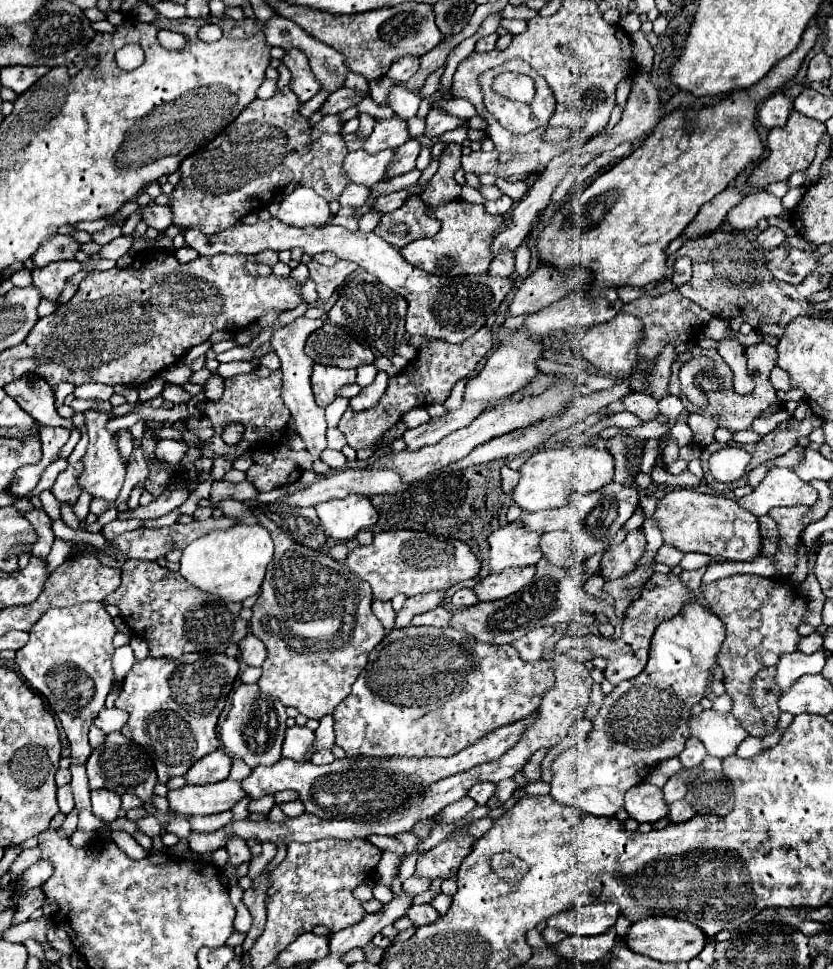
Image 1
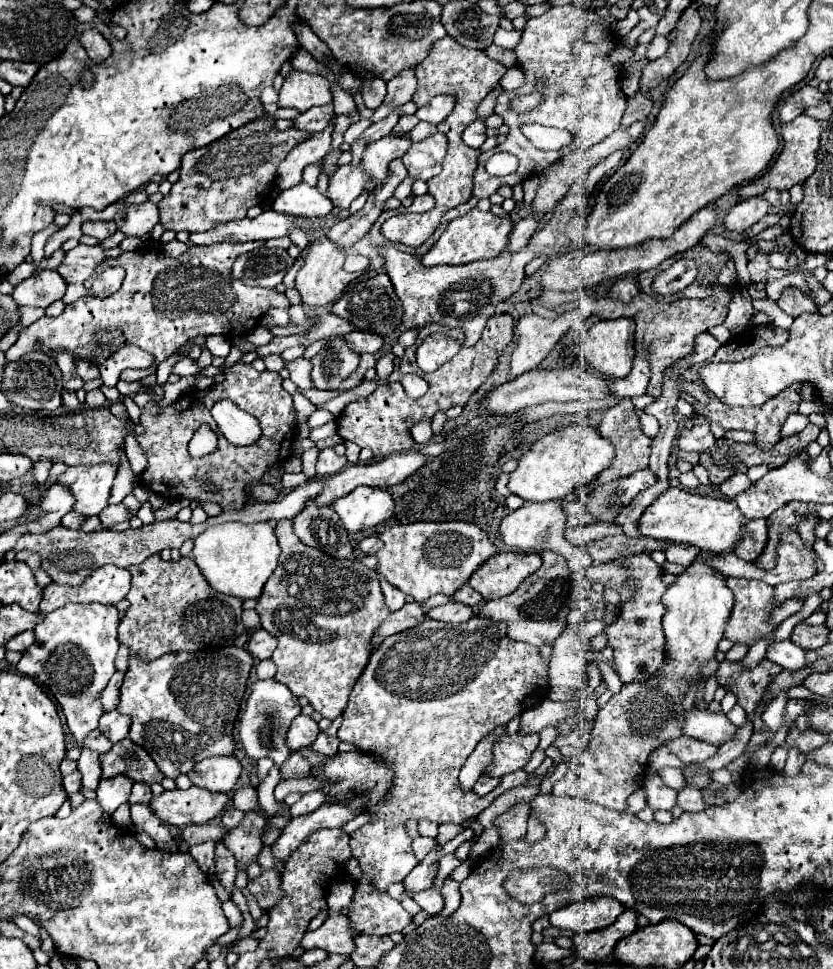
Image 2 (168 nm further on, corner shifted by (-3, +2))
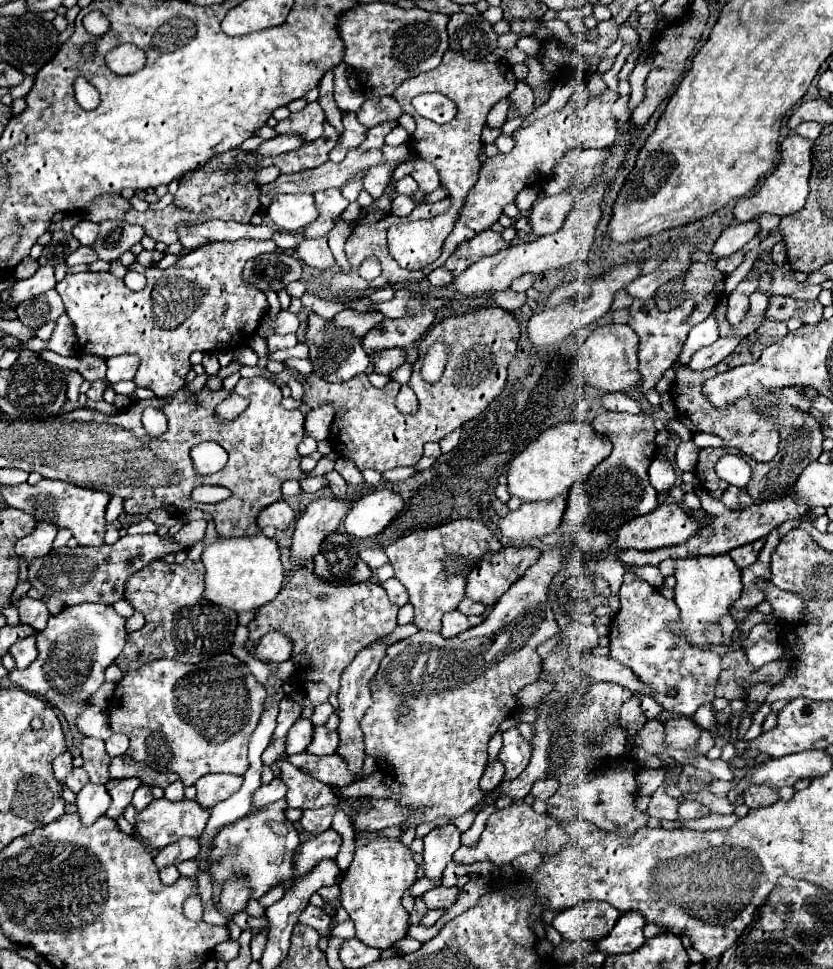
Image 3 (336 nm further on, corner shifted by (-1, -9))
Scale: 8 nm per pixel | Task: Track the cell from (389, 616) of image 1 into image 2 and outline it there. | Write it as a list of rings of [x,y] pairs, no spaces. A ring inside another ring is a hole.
[[[382,581],[382,593],[384,593],[384,597],[386,597],[386,603],[390,605],[390,609],[392,611],[398,611],[406,601],[404,601],[404,597],[406,597],[406,593],[402,593],[400,589],[396,589],[394,585],[390,585],[388,581]]]

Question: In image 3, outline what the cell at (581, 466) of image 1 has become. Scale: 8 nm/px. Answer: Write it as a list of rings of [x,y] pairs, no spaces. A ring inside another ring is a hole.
[[[574,420],[544,430],[520,456],[510,462],[508,494],[518,496],[522,502],[550,502],[556,496],[568,498],[572,484],[586,480],[588,474],[612,452],[608,438],[594,434],[586,422]]]

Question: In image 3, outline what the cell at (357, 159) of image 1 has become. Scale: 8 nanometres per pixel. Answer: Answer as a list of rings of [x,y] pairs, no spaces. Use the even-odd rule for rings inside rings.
[[[328,188],[324,192],[316,192],[314,194],[314,200],[316,200],[316,208],[320,212],[320,218],[312,224],[308,224],[308,228],[304,228],[304,236],[306,238],[320,238],[320,236],[326,236],[334,224],[336,224],[336,218],[348,208],[348,200],[342,196],[340,188]]]

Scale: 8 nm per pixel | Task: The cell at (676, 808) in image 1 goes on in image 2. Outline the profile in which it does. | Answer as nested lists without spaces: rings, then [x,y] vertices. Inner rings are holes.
[[[684,787],[678,793],[678,805],[684,811],[704,811],[706,809],[706,803],[702,799],[702,793],[696,787]]]

